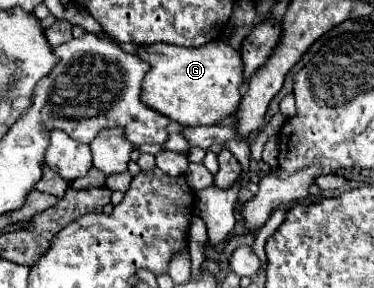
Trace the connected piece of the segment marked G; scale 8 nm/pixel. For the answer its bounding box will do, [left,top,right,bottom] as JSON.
[137,39,243,127]

